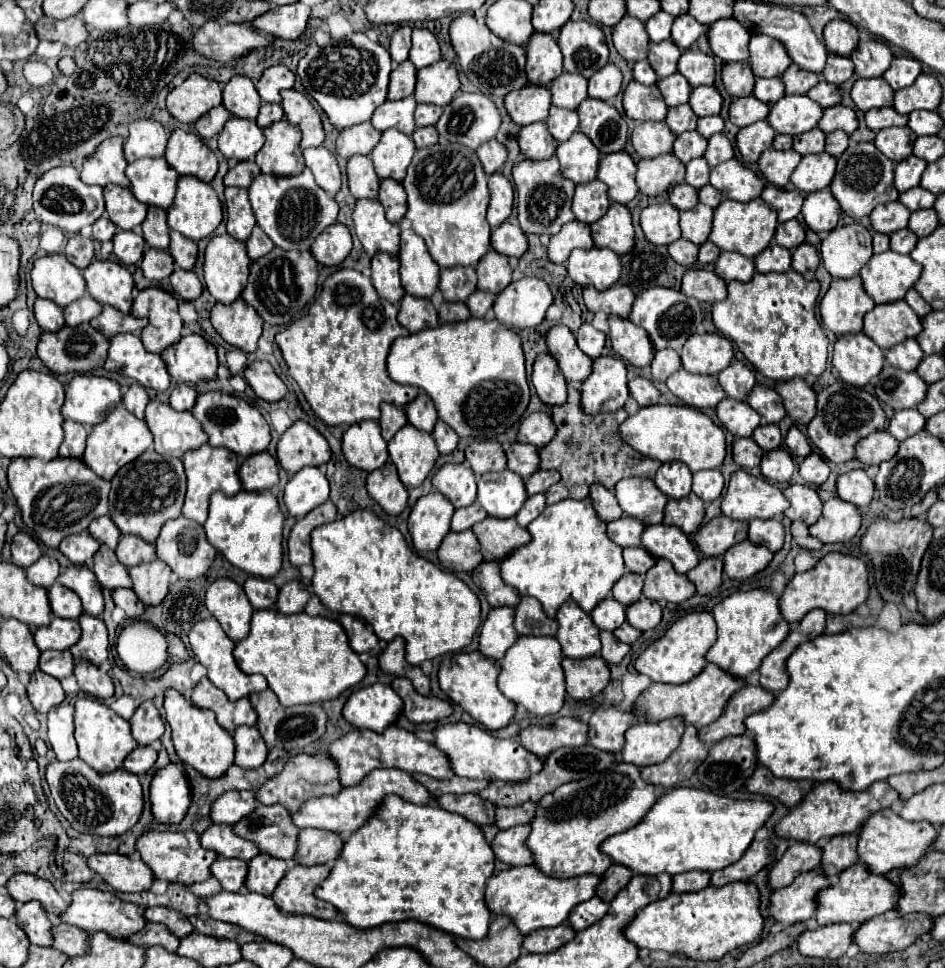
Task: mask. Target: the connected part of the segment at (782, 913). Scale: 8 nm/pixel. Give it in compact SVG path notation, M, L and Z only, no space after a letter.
M818 871L798 875L790 887L778 889L770 895L770 917L782 925L808 921L816 913L816 893L828 885L828 877Z

